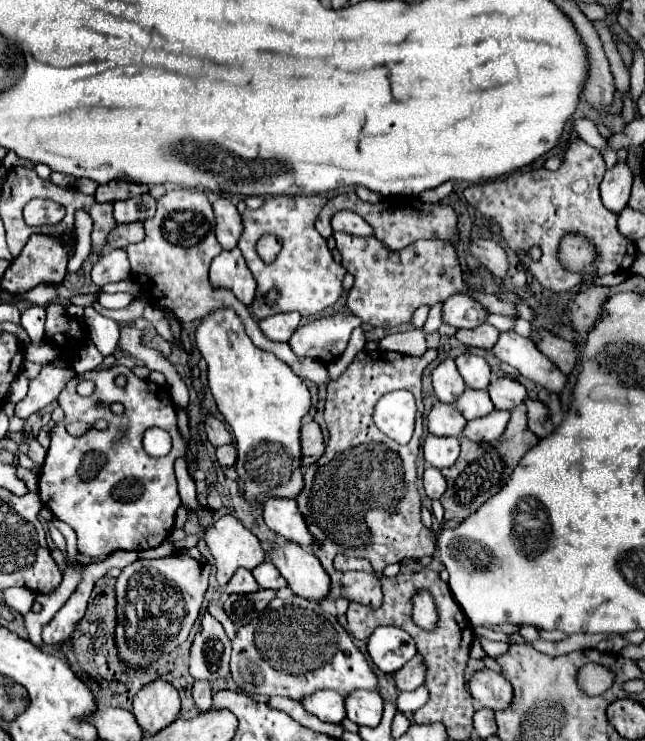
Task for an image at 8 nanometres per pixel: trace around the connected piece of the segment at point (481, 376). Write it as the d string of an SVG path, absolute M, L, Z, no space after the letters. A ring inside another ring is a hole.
M464 353L464 355L456 357L456 365L458 365L460 375L466 381L466 387L470 387L470 389L488 389L492 373L490 373L490 365L486 363L484 357Z

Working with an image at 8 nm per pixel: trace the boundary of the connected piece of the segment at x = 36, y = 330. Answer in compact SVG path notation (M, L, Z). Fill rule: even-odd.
M32 305L22 313L22 327L32 343L44 343L44 319L46 311L40 305Z

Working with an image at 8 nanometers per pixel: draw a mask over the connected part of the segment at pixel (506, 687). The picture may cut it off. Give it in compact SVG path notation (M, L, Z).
M490 669L476 671L468 685L470 685L470 693L472 693L474 701L492 711L508 709L508 705L514 699L512 685L508 683L508 679Z

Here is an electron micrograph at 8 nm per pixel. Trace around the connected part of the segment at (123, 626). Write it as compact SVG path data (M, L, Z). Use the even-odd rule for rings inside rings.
M192 547L160 559L138 559L122 569L122 575L116 579L116 649L126 667L148 667L188 639L208 591L210 567L200 557L200 551Z

